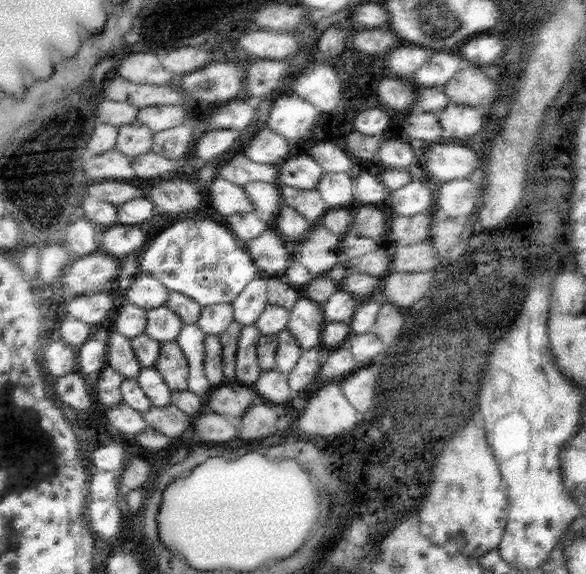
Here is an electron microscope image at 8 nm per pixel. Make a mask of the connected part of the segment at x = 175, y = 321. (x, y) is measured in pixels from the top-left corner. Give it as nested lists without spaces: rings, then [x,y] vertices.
[[[165,305],[158,306],[154,309],[148,309],[146,312],[145,334],[161,344],[166,341],[174,341],[183,324],[180,317],[171,309]]]

